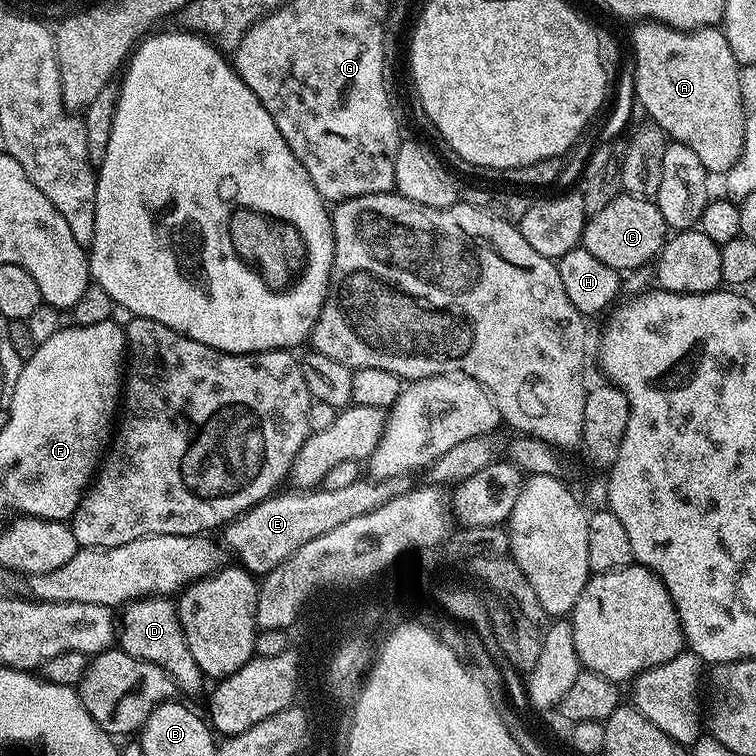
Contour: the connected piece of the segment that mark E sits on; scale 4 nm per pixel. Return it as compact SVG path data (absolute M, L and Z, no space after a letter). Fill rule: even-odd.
M395 476L385 480L361 478L350 482L350 486L342 490L326 490L323 486L315 490L291 490L273 494L262 502L258 502L247 512L224 525L223 547L237 556L239 563L257 578L263 578L276 569L294 550L306 546L314 538L322 538L334 526L342 526L342 522L350 522L350 518L358 518L358 514L368 514L378 506L390 502L396 496L409 491L408 476Z

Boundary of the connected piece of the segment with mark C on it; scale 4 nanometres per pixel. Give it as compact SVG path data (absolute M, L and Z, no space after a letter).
M619 194L601 211L589 215L588 221L584 223L580 244L590 250L594 258L606 262L606 266L627 274L651 265L664 248L664 242L669 235L668 223L666 218L662 218L662 210L658 210L655 199Z

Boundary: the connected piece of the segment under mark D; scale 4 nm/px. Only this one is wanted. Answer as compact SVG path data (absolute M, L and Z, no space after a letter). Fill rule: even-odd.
M150 596L143 600L133 600L123 605L118 616L118 647L120 651L139 660L158 665L175 682L177 689L188 696L196 696L204 688L204 671L194 662L190 646L186 646L186 634L180 625L176 604L163 596Z

